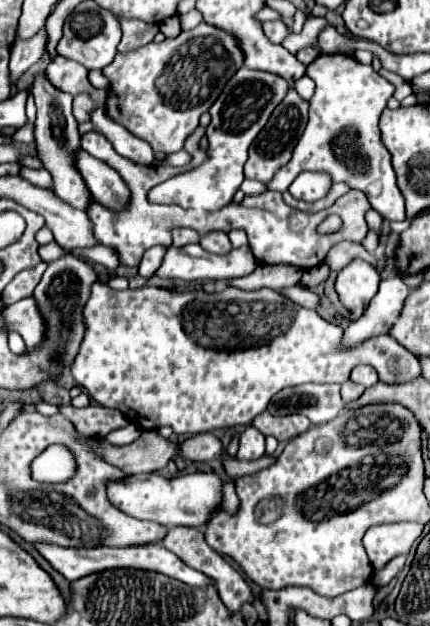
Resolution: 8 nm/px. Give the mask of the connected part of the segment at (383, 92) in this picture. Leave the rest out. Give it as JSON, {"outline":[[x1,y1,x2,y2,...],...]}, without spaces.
{"outline":[[319,55,317,59,313,59,307,65,307,75,315,81,317,89,315,95,311,97,311,107,309,107,309,123,305,133,301,135,301,139,295,145,293,157,291,161,279,169,279,173,271,179,271,183,267,183,269,189,273,191,287,191,287,187,291,185,291,181,303,173,303,171,327,171,331,173,333,181,345,181,349,183,351,189,359,189,363,193,367,193,371,207,389,221,403,221,405,219,405,199,395,183,395,171,391,167,391,155,387,153,385,145,379,141,379,115,381,111,387,107,387,99,393,95,393,85,383,79,377,71,373,71,371,65,363,65,353,57,347,55]]}

